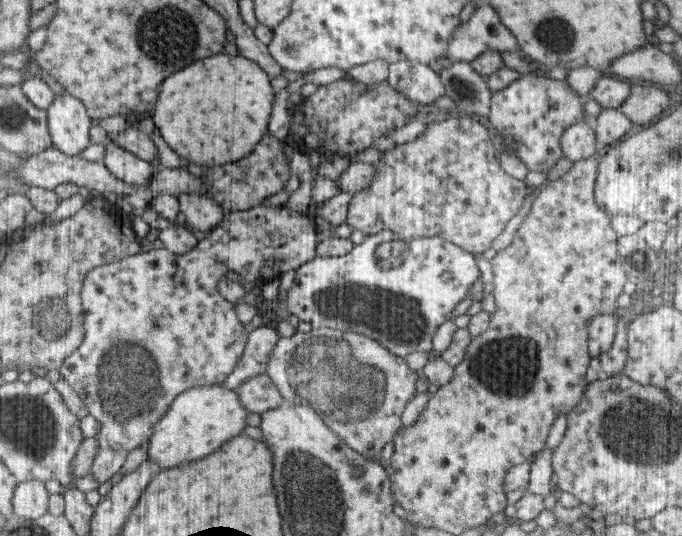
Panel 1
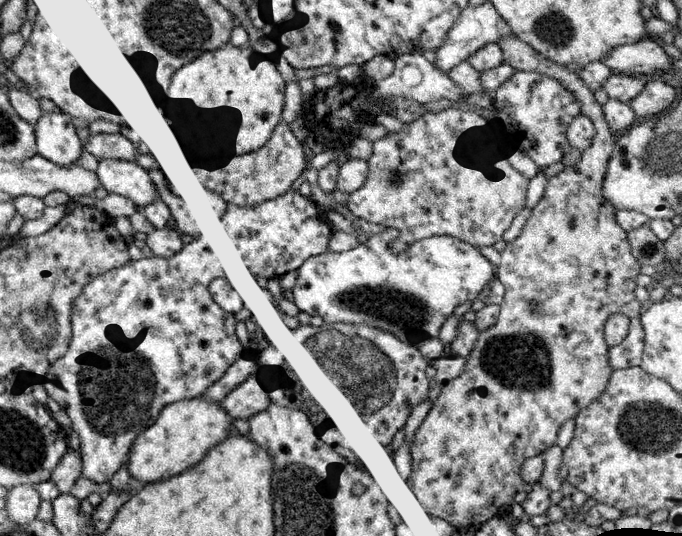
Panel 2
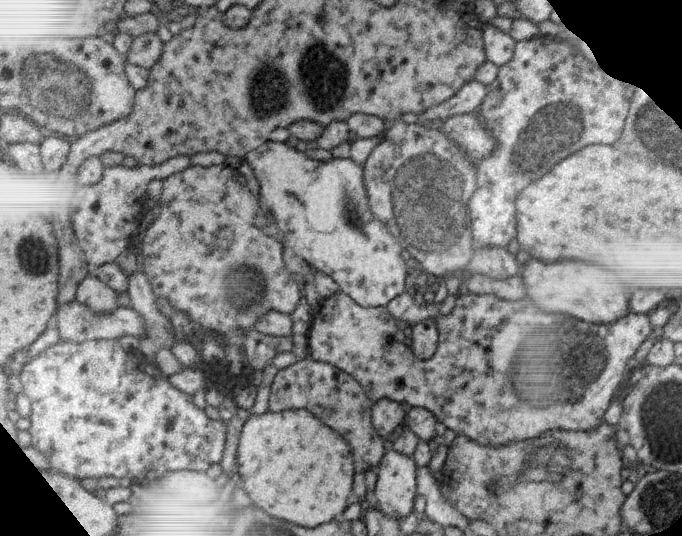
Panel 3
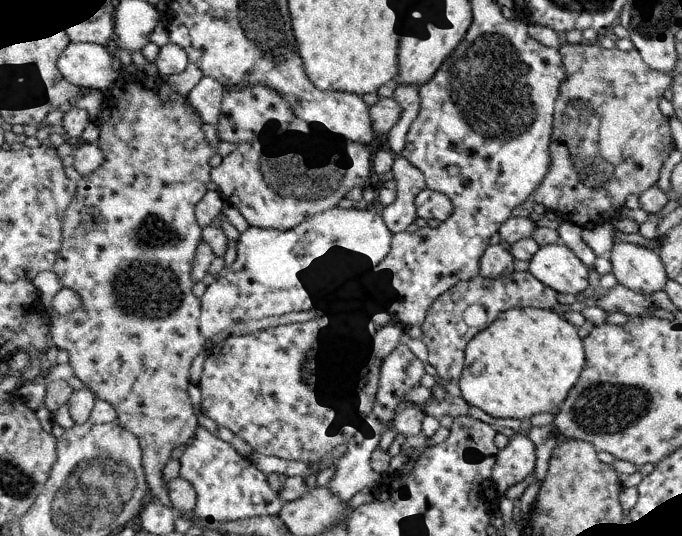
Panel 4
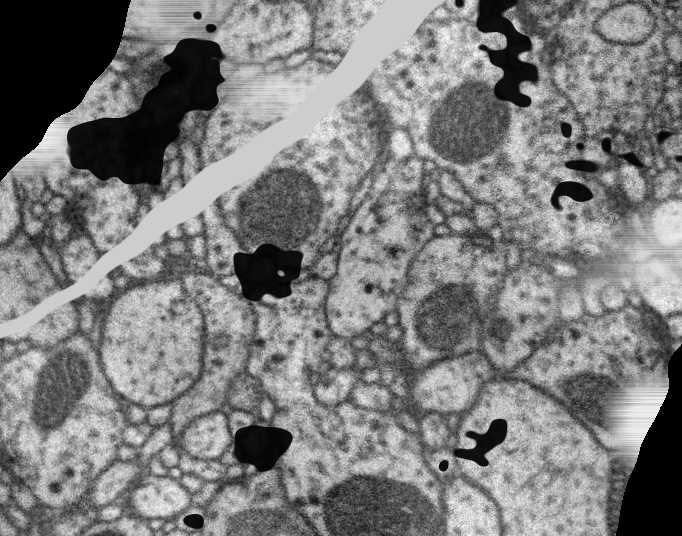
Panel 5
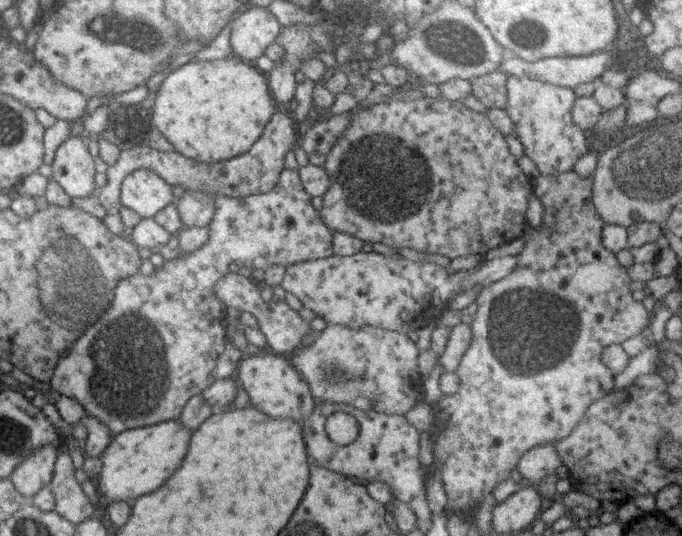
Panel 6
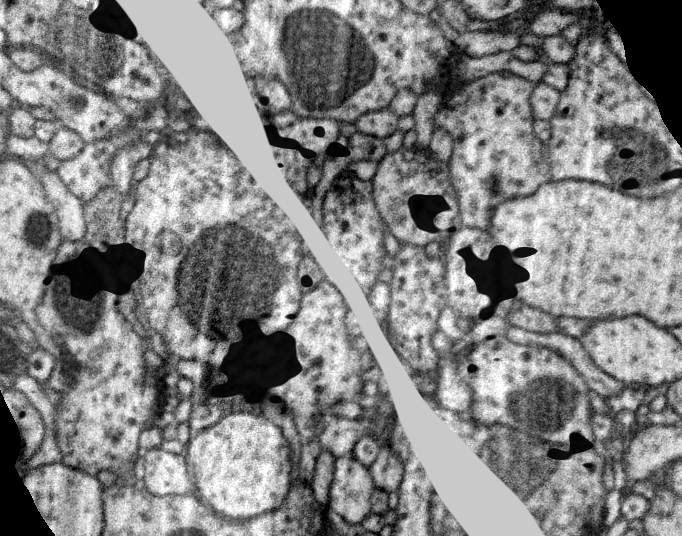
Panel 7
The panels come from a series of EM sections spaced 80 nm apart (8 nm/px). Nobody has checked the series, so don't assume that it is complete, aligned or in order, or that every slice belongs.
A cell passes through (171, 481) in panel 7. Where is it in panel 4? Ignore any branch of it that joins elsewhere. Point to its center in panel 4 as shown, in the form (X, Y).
(516, 460)

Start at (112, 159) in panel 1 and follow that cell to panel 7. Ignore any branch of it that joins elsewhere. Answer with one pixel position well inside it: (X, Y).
(352, 487)

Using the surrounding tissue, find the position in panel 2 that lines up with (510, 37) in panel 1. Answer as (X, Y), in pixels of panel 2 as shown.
(517, 32)

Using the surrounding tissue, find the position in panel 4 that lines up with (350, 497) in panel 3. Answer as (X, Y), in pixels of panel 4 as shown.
(565, 319)

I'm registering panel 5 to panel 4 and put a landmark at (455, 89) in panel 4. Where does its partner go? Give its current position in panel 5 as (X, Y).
(412, 496)

